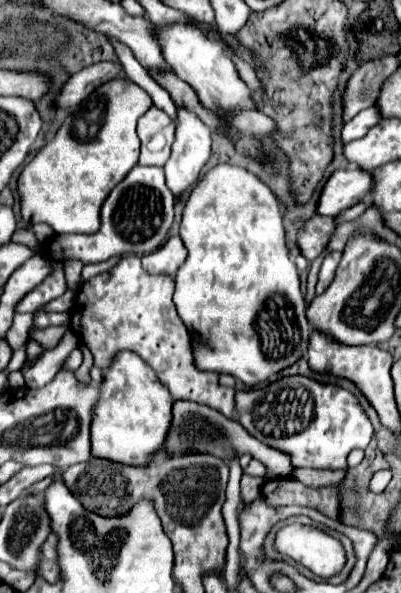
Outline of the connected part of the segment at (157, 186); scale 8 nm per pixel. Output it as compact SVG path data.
M134 166L126 178L116 184L100 208L100 230L96 234L56 234L44 242L46 260L66 262L70 258L82 264L106 262L112 256L150 254L160 248L174 222L174 196L164 182L164 168Z

